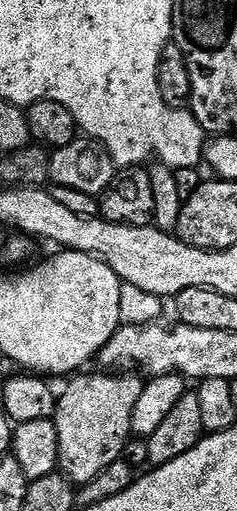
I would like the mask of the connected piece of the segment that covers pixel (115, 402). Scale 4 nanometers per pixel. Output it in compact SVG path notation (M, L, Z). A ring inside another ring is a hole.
M80 374L75 377L80 379L72 378L72 383L57 395L59 404L54 420L59 446L59 471L75 485L93 481L101 469L109 469L109 465L122 460L126 443L133 435L133 408L143 392L144 380L138 374L99 374L103 375Z

